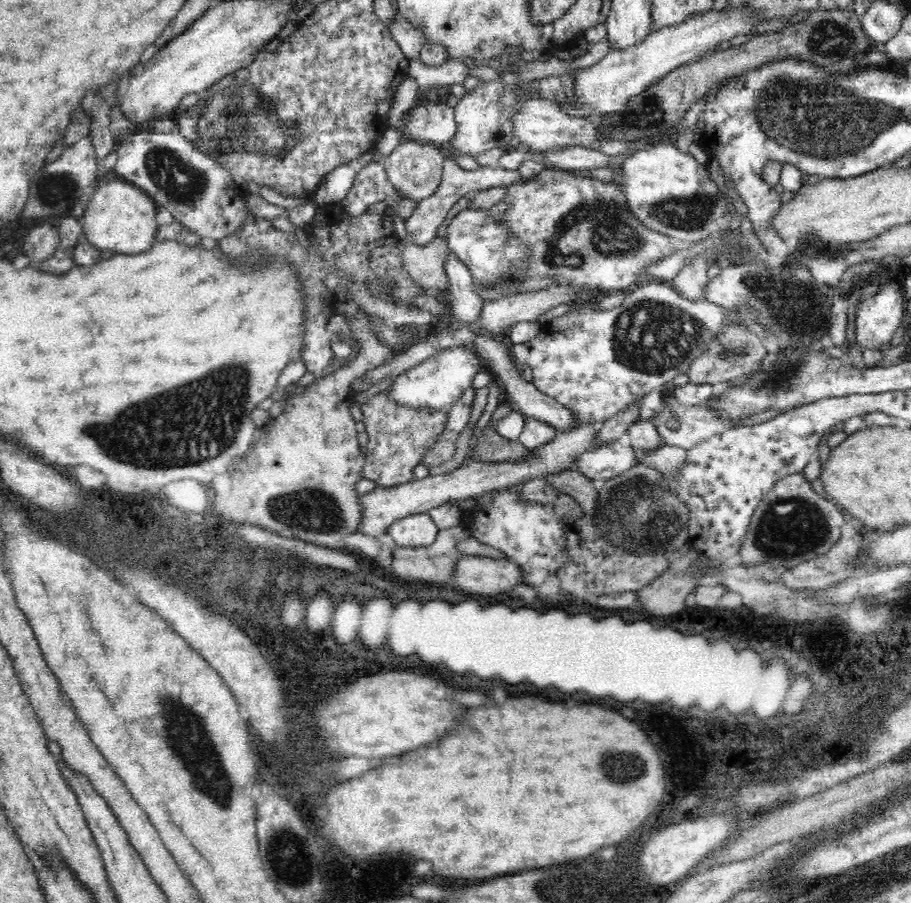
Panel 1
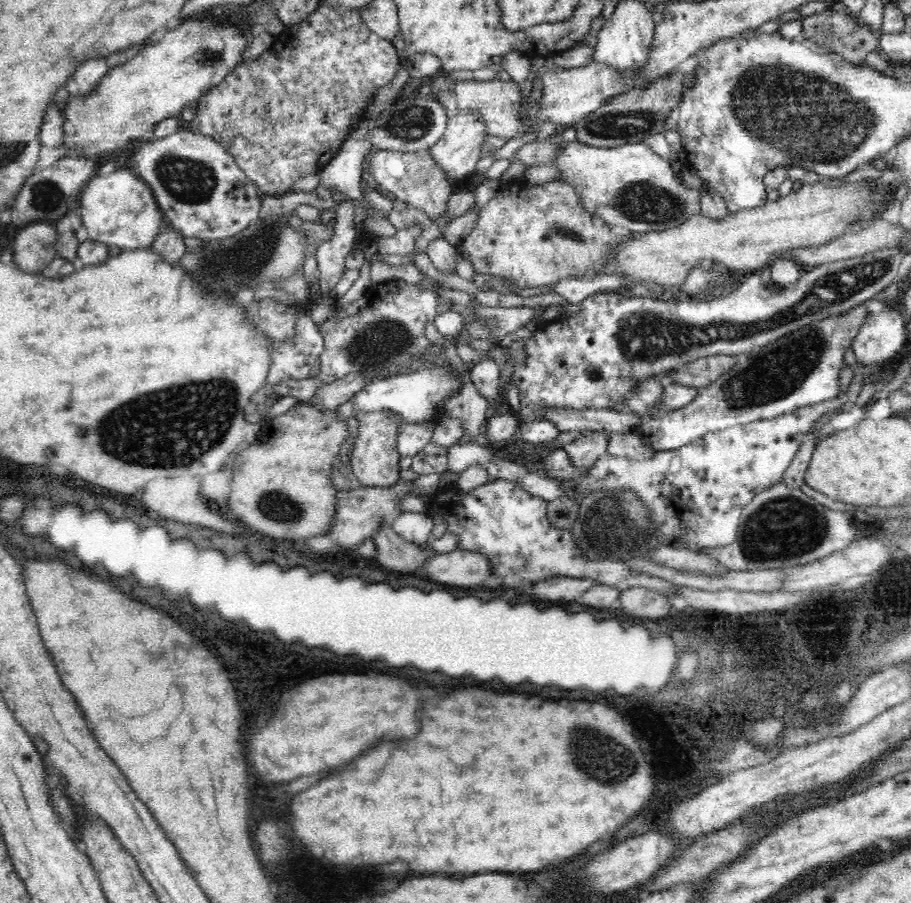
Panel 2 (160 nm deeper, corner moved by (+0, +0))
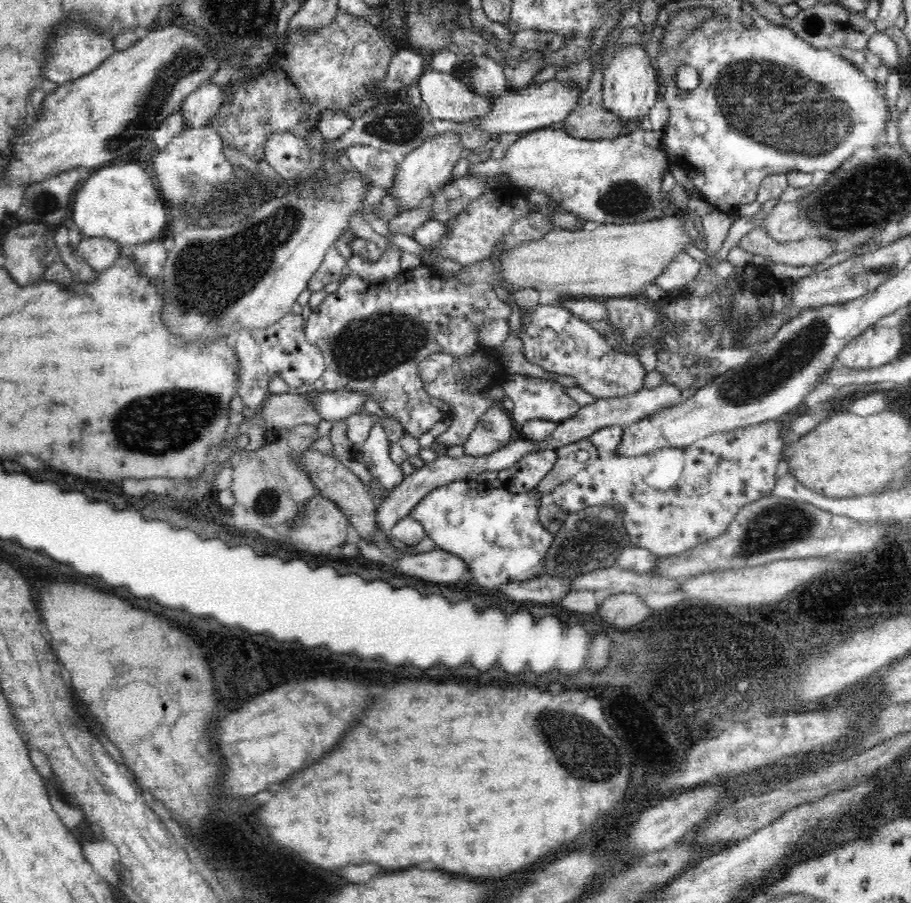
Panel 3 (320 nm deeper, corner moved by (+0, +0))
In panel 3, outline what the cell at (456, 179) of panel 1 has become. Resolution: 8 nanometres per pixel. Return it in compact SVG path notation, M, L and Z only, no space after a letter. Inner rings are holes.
M394 245L376 262L372 263L362 260L360 255L352 255L347 260L346 268L369 286L386 286L386 284L390 284L399 278L402 272L400 268L400 247Z

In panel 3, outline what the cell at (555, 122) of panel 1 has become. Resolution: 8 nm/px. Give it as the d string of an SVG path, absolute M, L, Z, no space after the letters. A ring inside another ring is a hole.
M427 67L416 80L421 100L433 118L465 122L476 116L484 116L493 98L474 95L464 83L454 76Z

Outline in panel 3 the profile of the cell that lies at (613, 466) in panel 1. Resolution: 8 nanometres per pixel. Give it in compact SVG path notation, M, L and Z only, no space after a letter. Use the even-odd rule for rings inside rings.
M532 450L520 456L512 466L499 470L497 478L506 490L514 494L531 492L554 468L556 459L555 450Z

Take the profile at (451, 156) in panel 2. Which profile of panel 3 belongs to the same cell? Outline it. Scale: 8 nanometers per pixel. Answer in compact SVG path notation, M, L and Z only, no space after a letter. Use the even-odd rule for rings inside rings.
M444 134L440 138L427 139L418 149L412 150L405 156L404 161L397 166L397 172L393 177L393 184L386 190L388 198L393 198L399 210L406 212L423 206L423 202L442 186L446 185L452 177L452 170L460 154L466 151L462 146L461 137Z

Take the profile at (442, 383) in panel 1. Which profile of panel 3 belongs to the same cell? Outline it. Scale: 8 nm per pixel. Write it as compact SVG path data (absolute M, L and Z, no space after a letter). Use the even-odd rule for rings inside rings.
M346 389L335 391L308 390L304 395L310 409L318 413L321 420L340 422L348 419L350 415L358 414L364 397L360 393L350 392Z

